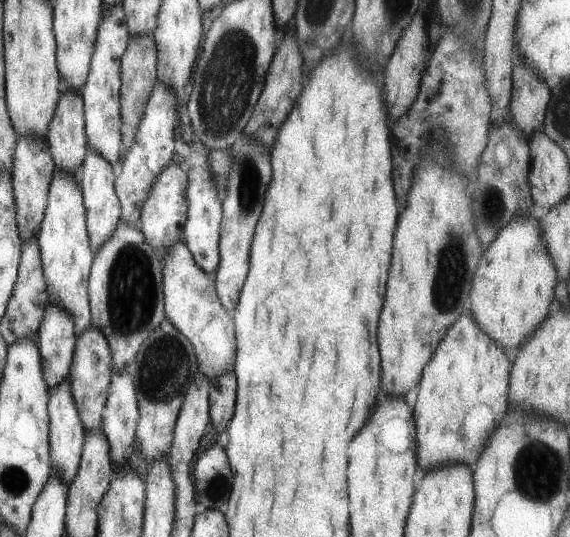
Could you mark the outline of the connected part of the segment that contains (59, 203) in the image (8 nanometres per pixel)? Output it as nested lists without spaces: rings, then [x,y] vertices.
[[[55,167],[53,175],[46,213],[37,233],[42,271],[48,283],[47,305],[58,305],[66,309],[74,319],[74,331],[79,336],[88,329],[91,321],[88,285],[95,253],[90,249],[86,229],[86,208],[78,174],[74,179],[72,173]]]

